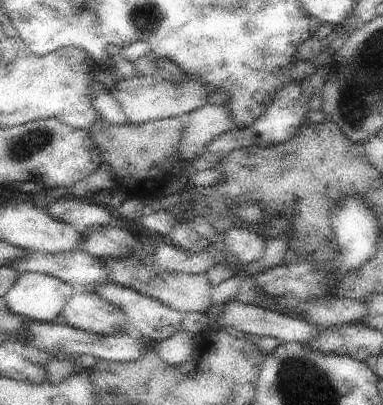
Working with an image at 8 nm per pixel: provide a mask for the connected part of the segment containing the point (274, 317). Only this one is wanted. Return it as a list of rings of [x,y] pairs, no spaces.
[[[236,298],[224,306],[215,325],[234,327],[244,333],[270,336],[273,340],[309,344],[318,337],[318,329],[302,318],[246,305]]]

